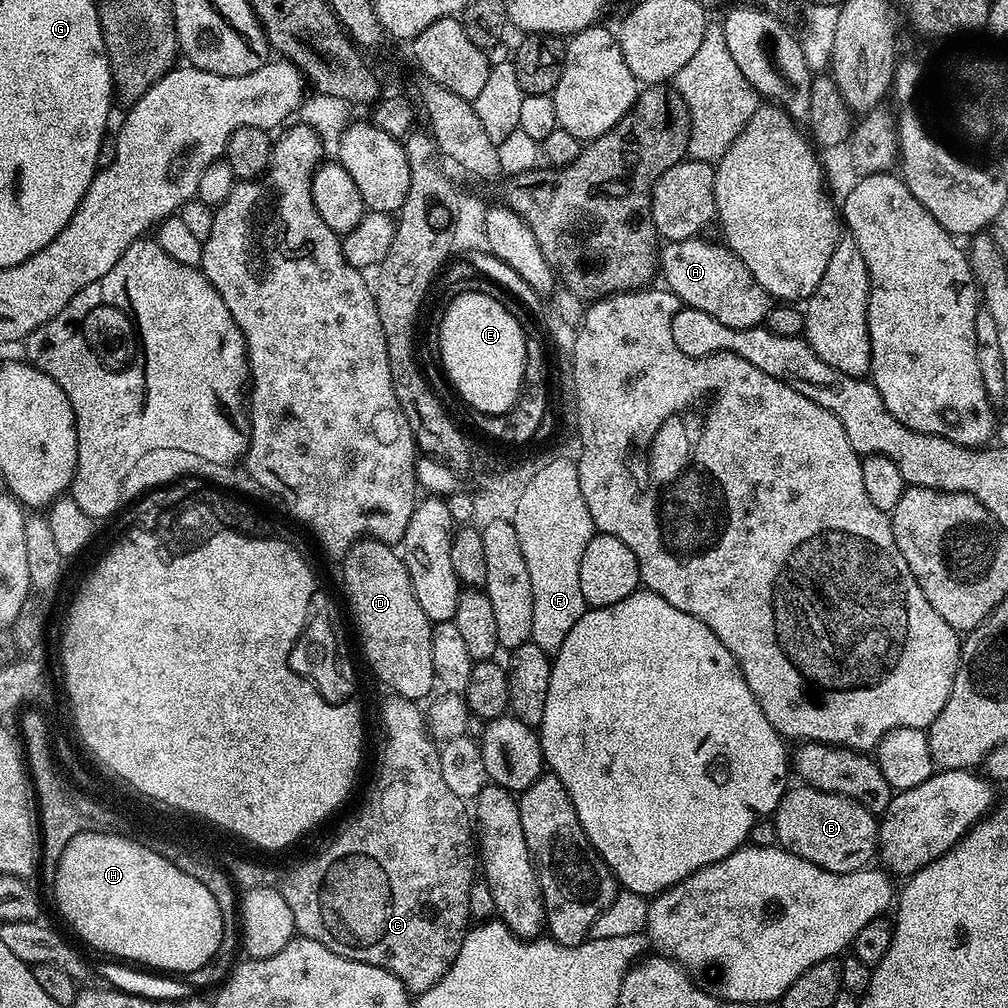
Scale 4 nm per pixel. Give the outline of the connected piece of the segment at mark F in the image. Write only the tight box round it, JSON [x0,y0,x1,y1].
[511,459,594,654]

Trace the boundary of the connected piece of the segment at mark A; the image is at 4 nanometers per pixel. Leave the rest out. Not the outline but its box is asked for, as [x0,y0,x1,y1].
[658,238,774,328]

